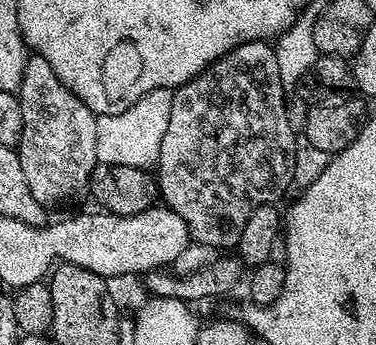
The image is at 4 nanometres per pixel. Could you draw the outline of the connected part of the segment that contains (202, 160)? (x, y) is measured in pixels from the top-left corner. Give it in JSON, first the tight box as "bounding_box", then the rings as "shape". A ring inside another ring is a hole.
{"bounding_box":[157,40,295,250],"shape":[[[248,40],[245,44],[236,44],[232,52],[225,53],[210,68],[203,69],[192,80],[187,80],[174,89],[171,97],[169,126],[165,130],[165,138],[159,147],[157,192],[162,203],[176,212],[185,222],[190,239],[194,243],[204,244],[205,247],[216,250],[234,249],[241,238],[241,230],[245,230],[245,222],[249,222],[253,202],[278,201],[278,196],[290,186],[291,179],[295,176],[295,132],[291,129],[290,118],[287,117],[287,100],[283,95],[285,95],[285,89],[281,82],[281,74],[277,74],[277,54],[274,47],[266,40]]]}

